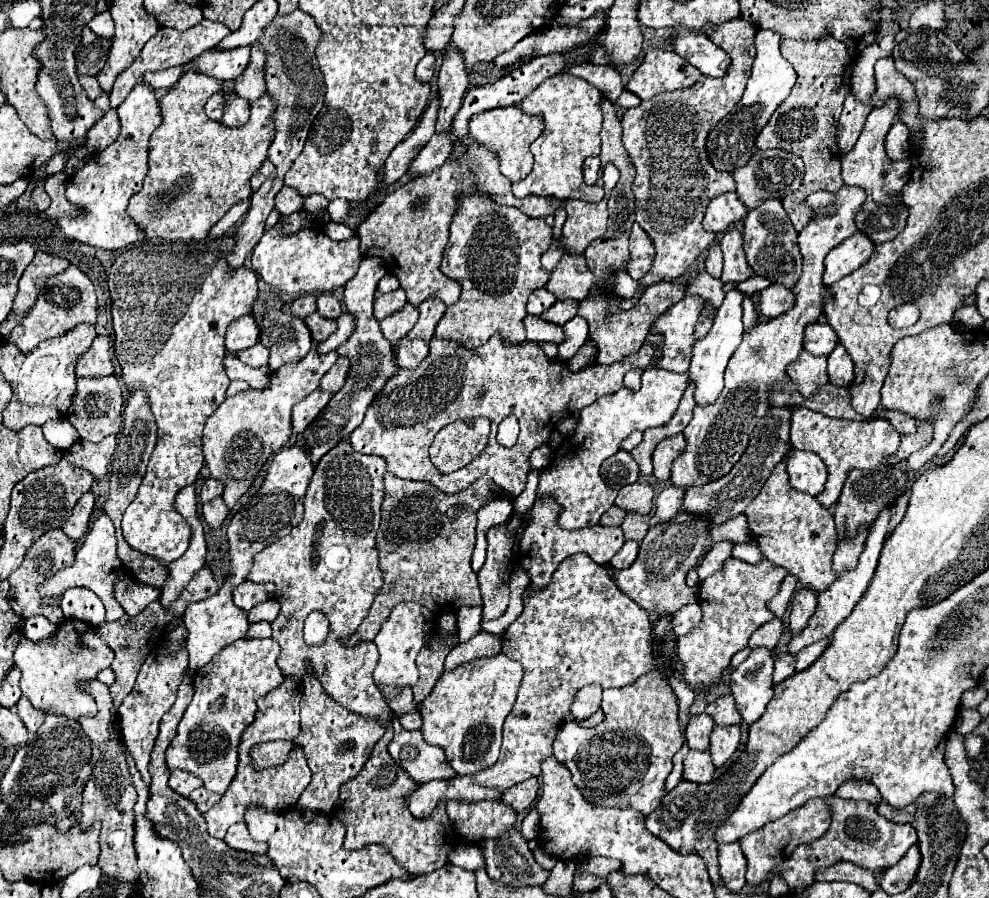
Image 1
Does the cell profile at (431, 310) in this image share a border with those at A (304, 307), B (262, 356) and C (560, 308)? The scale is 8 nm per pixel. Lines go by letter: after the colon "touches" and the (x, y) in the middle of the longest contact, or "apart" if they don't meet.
A: apart
B: apart
C: apart

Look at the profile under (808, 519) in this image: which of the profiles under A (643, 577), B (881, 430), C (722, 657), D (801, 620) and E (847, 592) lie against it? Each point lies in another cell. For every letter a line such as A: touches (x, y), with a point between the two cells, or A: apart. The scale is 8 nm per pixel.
A: touches (748, 526)
B: touches (823, 503)
C: touches (778, 565)
D: touches (809, 588)
E: touches (828, 588)

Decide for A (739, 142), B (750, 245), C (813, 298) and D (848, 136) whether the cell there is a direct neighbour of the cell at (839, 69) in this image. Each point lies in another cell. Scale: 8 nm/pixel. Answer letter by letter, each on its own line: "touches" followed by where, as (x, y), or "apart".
A: touches (788, 94)
B: touches (788, 217)
C: touches (810, 208)
D: touches (837, 125)

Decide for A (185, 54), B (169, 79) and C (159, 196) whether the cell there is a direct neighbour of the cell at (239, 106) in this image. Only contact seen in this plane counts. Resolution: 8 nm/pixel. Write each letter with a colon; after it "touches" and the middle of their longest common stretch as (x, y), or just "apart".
A: apart
B: apart
C: touches (241, 125)

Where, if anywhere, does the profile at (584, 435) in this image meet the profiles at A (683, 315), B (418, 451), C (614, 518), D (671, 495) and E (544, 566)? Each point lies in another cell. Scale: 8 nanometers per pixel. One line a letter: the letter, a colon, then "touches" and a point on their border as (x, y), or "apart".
A: touches (669, 370)
B: touches (600, 398)
C: touches (604, 513)
D: apart
E: touches (557, 515)

